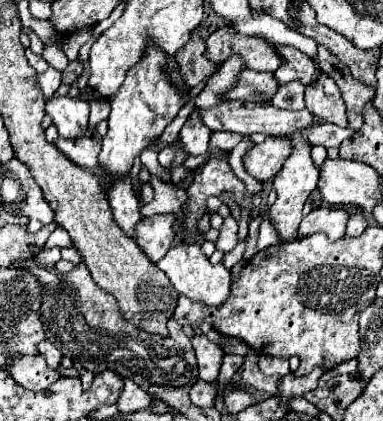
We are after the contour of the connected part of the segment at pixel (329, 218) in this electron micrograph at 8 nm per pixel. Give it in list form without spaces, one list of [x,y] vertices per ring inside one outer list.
[[[318,207],[302,219],[298,231],[300,231],[300,237],[308,237],[312,233],[324,231],[330,237],[330,241],[336,241],[344,237],[348,219],[350,219],[350,213],[344,211],[342,207]]]

